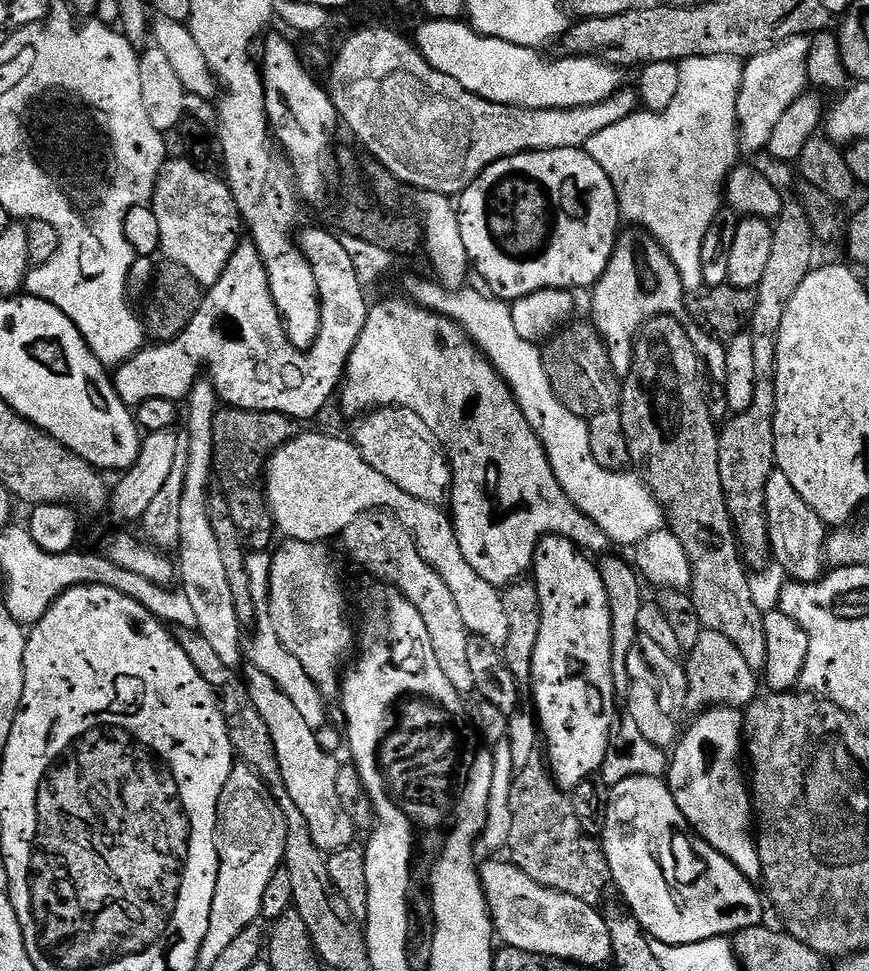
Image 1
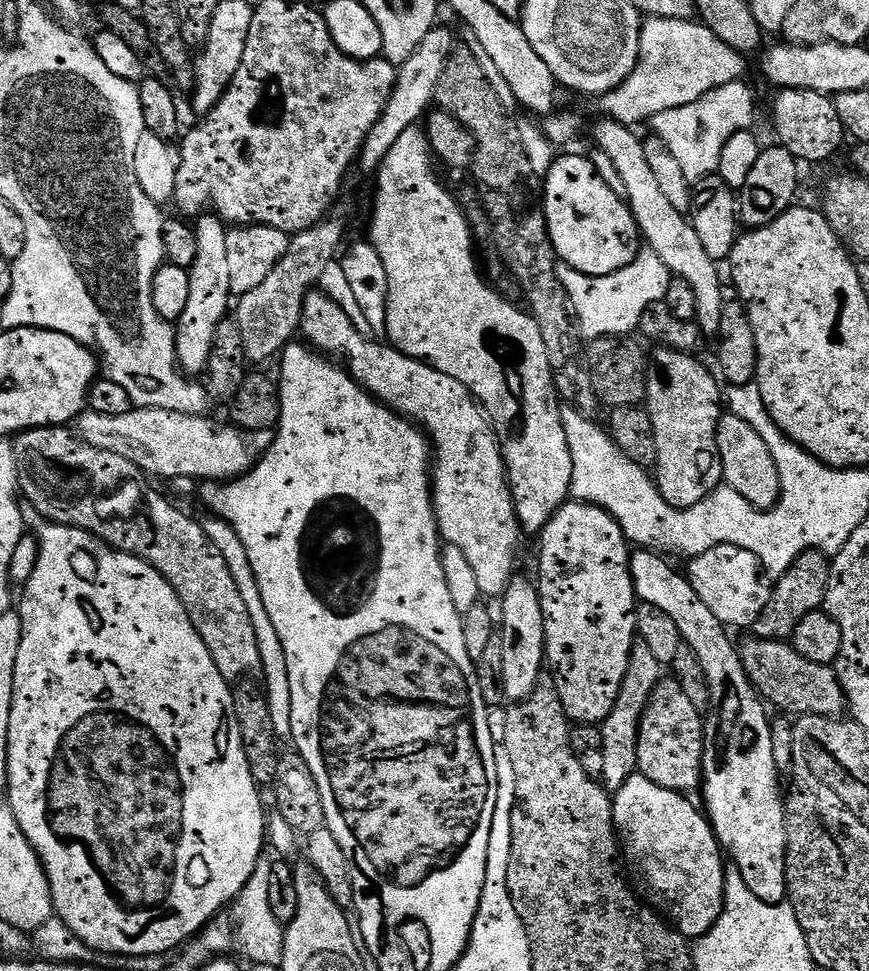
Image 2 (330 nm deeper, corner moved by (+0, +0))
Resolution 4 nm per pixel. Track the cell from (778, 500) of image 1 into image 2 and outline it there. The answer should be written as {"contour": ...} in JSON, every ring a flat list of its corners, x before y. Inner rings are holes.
{"contour":[[724,414,718,422,716,441,724,467,723,483,742,494,742,498,746,498,750,506,761,510,775,508,780,500,782,469,776,464,776,458,770,454,770,446,766,446,762,434,758,434,758,430,750,426,750,422,731,414]]}

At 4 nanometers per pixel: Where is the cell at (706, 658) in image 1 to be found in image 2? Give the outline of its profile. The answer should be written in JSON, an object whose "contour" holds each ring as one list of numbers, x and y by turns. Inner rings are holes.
{"contour":[[751,639,739,641,740,661,752,687,773,709,776,707,784,712,793,712,793,717,796,718,801,716,839,717,845,711,844,691,840,687,835,671,829,665,815,664,802,658,792,648,791,643]]}

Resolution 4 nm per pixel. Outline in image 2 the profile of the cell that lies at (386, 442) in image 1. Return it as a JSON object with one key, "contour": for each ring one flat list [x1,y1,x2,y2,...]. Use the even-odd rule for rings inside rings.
{"contour":[[313,290,309,292,304,300,304,309,300,314,299,335,302,337,303,343,307,347,315,350,317,353,323,354,328,358,335,358,343,364,349,376,368,393,369,396,380,401,386,408,391,408,397,416,403,416,404,419,412,421,413,424,419,426,430,437,431,443,434,445,434,463,430,468,430,487,432,489,432,509,436,515,436,530,440,533,441,541,445,545,453,544,458,546,458,550,462,550,466,554,466,562,470,562,470,570,474,570,474,578,478,578,478,590,481,597,496,596,500,598,507,593,510,585,513,583,512,571,516,568,516,551,520,548,520,536,522,537,520,521,516,519,516,505,512,503,512,489,509,488,506,479,506,469,504,467,504,456,500,452,500,442,496,438,496,433,490,423,489,417,486,415,485,409,476,403,471,394,464,386,454,378,450,378,448,374,442,374,438,370,434,370,429,364,423,364,421,360,414,360,409,356,397,351,396,348,389,346,384,342,377,342,375,339,362,337,358,330,355,329,354,323,346,316,346,311,338,302,334,302,324,292]]}

